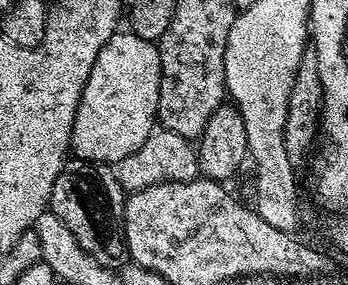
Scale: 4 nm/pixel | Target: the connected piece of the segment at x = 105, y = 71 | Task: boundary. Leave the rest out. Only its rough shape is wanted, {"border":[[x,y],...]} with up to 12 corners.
{"border":[[156,42],[101,47],[70,152],[118,163],[156,128]]}

